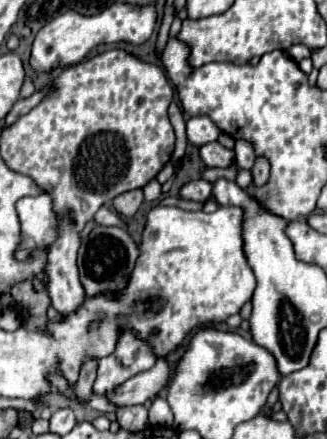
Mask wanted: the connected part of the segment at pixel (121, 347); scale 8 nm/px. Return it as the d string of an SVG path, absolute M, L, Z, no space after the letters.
M123 330L115 352L103 360L99 360L97 378L93 384L93 394L109 394L129 378L137 376L141 370L153 368L155 356L151 354L151 346L137 340L131 332Z

